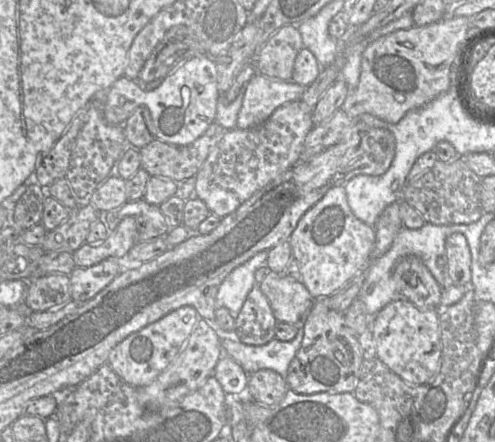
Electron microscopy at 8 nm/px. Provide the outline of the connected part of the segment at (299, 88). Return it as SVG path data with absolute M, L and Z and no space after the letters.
M256 72L247 83L236 127L249 129L263 123L279 106L301 100L305 90L305 86L292 79L282 80Z

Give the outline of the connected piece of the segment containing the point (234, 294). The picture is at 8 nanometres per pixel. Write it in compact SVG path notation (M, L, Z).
M261 251L242 265L235 268L221 283L217 296L216 308L225 307L237 315L252 288L256 285L255 272L268 259L268 251Z

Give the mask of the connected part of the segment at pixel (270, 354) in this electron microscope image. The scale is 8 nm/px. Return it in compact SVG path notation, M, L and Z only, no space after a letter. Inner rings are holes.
M299 327L297 335L291 341L276 338L260 346L247 345L232 335L221 334L223 355L232 357L248 373L262 369L270 369L286 378L288 368L299 350L304 337L303 327Z

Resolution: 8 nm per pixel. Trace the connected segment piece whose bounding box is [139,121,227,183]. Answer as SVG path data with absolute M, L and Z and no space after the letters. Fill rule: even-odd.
M214 121L199 138L188 145L172 145L154 139L139 149L141 167L150 176L181 183L198 173L208 154L226 131Z

